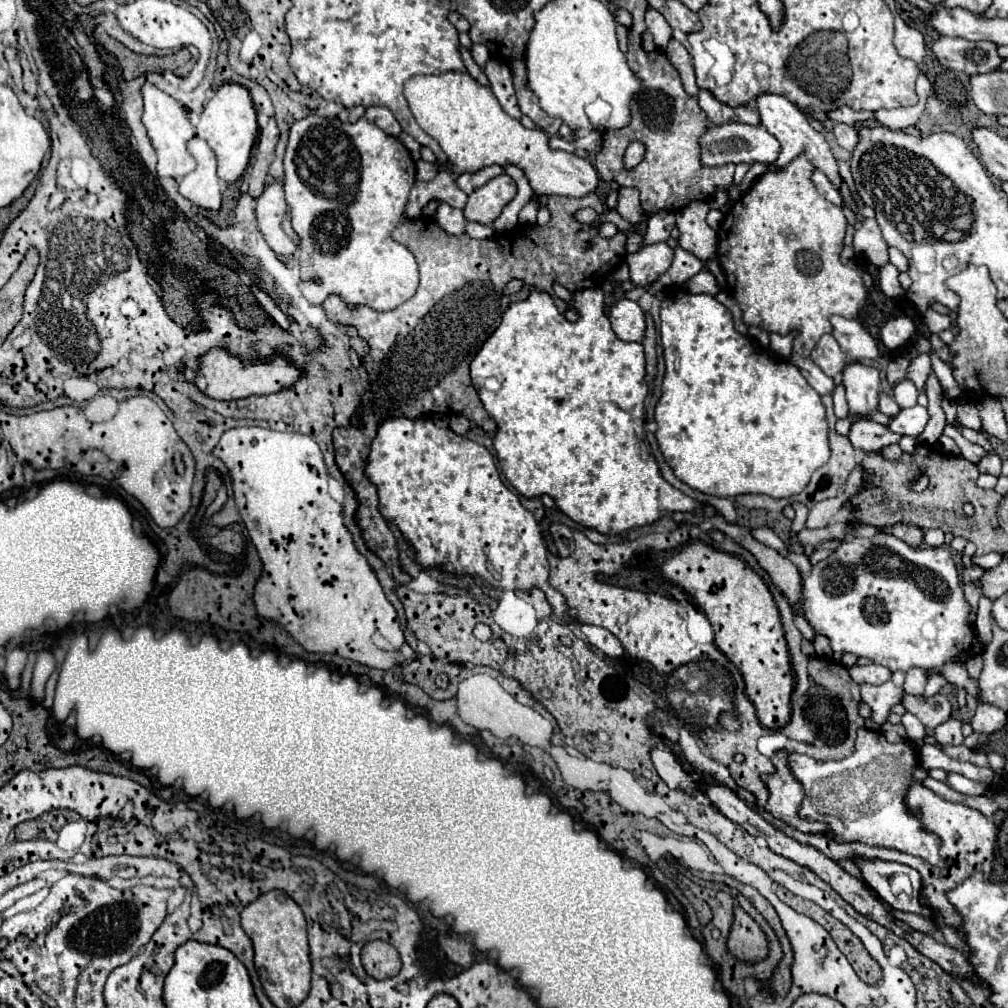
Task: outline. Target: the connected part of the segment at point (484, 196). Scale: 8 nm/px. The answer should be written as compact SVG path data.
M508 174L496 176L468 196L468 202L464 206L464 218L468 222L492 226L514 196L516 196L514 180Z

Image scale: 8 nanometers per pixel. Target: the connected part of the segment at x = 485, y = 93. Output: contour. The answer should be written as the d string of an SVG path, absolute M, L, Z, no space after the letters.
M444 72L440 76L412 76L404 84L404 98L420 124L432 136L448 158L450 170L460 174L474 174L486 166L518 166L524 170L534 194L538 196L586 196L598 186L598 172L594 166L564 150L550 148L546 132L524 128L516 118L508 116L498 98L488 86L478 84L468 72Z

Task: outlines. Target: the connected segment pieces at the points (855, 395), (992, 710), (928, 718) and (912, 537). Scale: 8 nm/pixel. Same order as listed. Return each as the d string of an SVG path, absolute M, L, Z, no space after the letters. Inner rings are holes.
M846 362L842 384L846 388L846 400L850 404L850 418L836 420L836 432L846 436L852 422L856 422L864 414L876 412L880 392L878 370L862 362Z
M978 702L976 714L974 714L972 722L970 722L972 734L964 738L964 746L976 748L976 746L978 746L978 738L980 738L982 734L992 734L992 732L996 732L998 728L1002 728L1004 724L1006 724L1006 712L1002 712L1002 710L996 708L996 706Z
M904 694L902 704L910 714L918 716L926 728L936 728L938 724L946 722L952 710L952 704L944 694L936 694L932 698L924 698L924 696L916 698L916 696Z
M896 524L892 530L890 530L896 538L904 540L908 546L912 548L918 548L922 544L922 530L916 528L916 526L908 526L908 524Z

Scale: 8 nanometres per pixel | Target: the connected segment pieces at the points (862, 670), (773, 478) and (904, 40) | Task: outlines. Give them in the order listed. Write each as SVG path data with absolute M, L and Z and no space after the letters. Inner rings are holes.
M854 664L854 666L848 666L846 670L848 670L850 678L854 682L858 682L858 684L862 684L862 682L868 682L868 684L884 684L884 682L888 682L892 678L890 668L884 668L880 664L866 664L866 666Z
M672 290L664 296L662 306L660 306L660 340L662 340L662 348L664 348L664 362L666 362L666 374L662 380L662 396L656 404L656 440L660 444L660 450L668 462L668 466L674 470L676 478L682 480L684 484L688 484L690 488L708 494L708 496L722 496L722 498L730 498L730 496L738 496L738 494L768 494L772 498L790 498L794 494L800 494L806 484L810 482L812 474L828 462L830 458L830 448L828 448L828 424L826 424L826 414L824 414L824 406L820 402L820 394L808 386L808 382L802 378L800 370L796 366L792 366L790 362L786 362L780 356L772 356L754 346L746 336L738 334L734 330L732 324L732 314L726 310L724 304L720 304L714 296L708 294L688 294L684 290Z
M896 16L896 36L894 36L894 46L900 56L910 58L914 62L922 62L926 56L924 48L924 38L916 28L910 28L902 22L900 16Z

